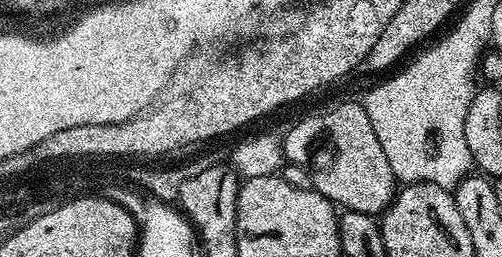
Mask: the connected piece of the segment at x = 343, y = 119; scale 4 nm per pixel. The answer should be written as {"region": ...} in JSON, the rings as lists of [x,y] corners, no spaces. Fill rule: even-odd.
{"region":[[[346,101],[323,113],[302,117],[281,140],[283,158],[306,169],[318,193],[334,202],[339,210],[351,209],[374,217],[385,213],[393,203],[396,182],[392,167],[376,139],[376,131],[372,131],[365,104]]]}

